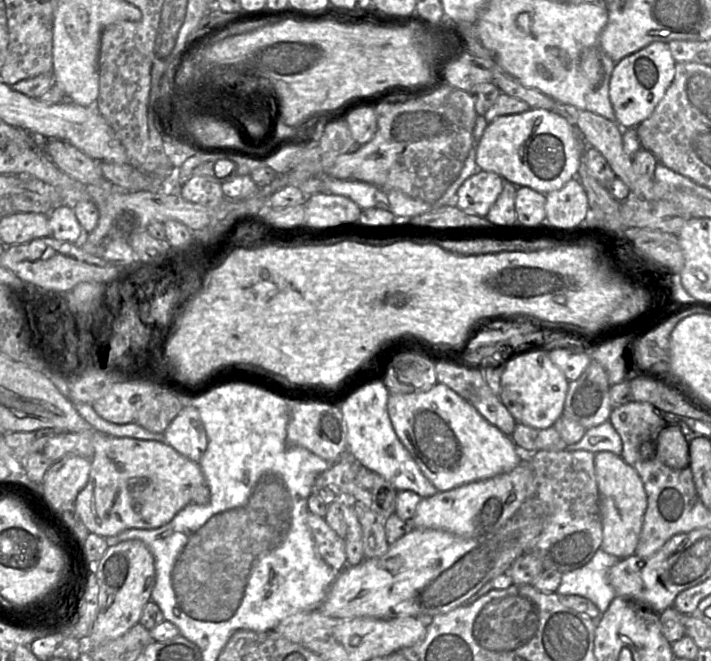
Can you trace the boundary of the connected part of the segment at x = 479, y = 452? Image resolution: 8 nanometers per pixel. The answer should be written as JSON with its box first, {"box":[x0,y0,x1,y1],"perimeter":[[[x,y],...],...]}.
{"box":[387,383,524,492],"perimeter":[[[436,383],[427,392],[390,394],[387,406],[392,426],[399,440],[413,456],[425,477],[439,492],[508,473],[524,458],[510,436],[490,424],[473,405],[444,384]]]}

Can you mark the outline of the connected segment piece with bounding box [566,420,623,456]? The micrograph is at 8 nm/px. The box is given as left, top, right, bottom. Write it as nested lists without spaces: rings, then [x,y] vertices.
[[[608,421],[587,429],[581,440],[568,445],[568,451],[585,450],[593,454],[602,451],[620,456],[623,450],[621,437]]]

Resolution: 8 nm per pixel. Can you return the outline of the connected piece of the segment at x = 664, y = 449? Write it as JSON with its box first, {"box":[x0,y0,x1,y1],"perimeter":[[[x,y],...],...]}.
{"box":[657,426,689,469],"perimeter":[[[667,426],[657,437],[657,457],[668,467],[682,469],[689,464],[688,443],[678,426]]]}

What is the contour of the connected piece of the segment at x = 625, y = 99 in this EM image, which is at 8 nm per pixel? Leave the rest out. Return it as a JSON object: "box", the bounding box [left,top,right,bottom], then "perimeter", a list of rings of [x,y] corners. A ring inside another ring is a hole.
{"box":[609,42,675,130],"perimeter":[[[653,42],[615,63],[610,77],[609,98],[617,124],[623,130],[636,128],[653,113],[673,81],[675,66],[668,44],[663,42]]]}

